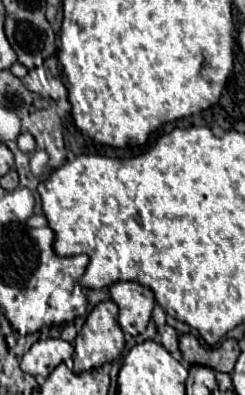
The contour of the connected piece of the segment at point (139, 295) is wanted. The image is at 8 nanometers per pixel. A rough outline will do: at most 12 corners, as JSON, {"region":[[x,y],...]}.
{"region":[[115,282],[119,326],[145,332],[155,306],[153,290]]}

